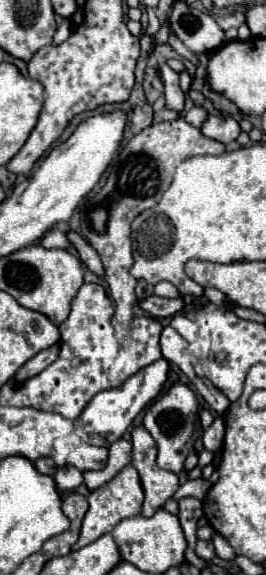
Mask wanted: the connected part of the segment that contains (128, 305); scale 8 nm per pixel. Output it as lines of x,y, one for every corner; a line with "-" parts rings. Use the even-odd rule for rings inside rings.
183,117
175,121
163,121
157,125
151,125
143,129
139,135
135,135
125,149
117,155
107,183
101,187
101,191
89,199
89,207
81,207
81,231
83,237
89,241
89,245
99,253
103,267
105,267
105,279
109,283
111,299
115,301
115,319
119,323
117,333
127,335
133,321
133,305
137,303
135,285
137,279
131,277
129,269
133,265
131,255
131,223
133,219
149,209
155,207
169,187
173,173
177,165
193,155
221,155
225,153
225,145
213,139
207,139
201,135
201,131
193,125
189,125

